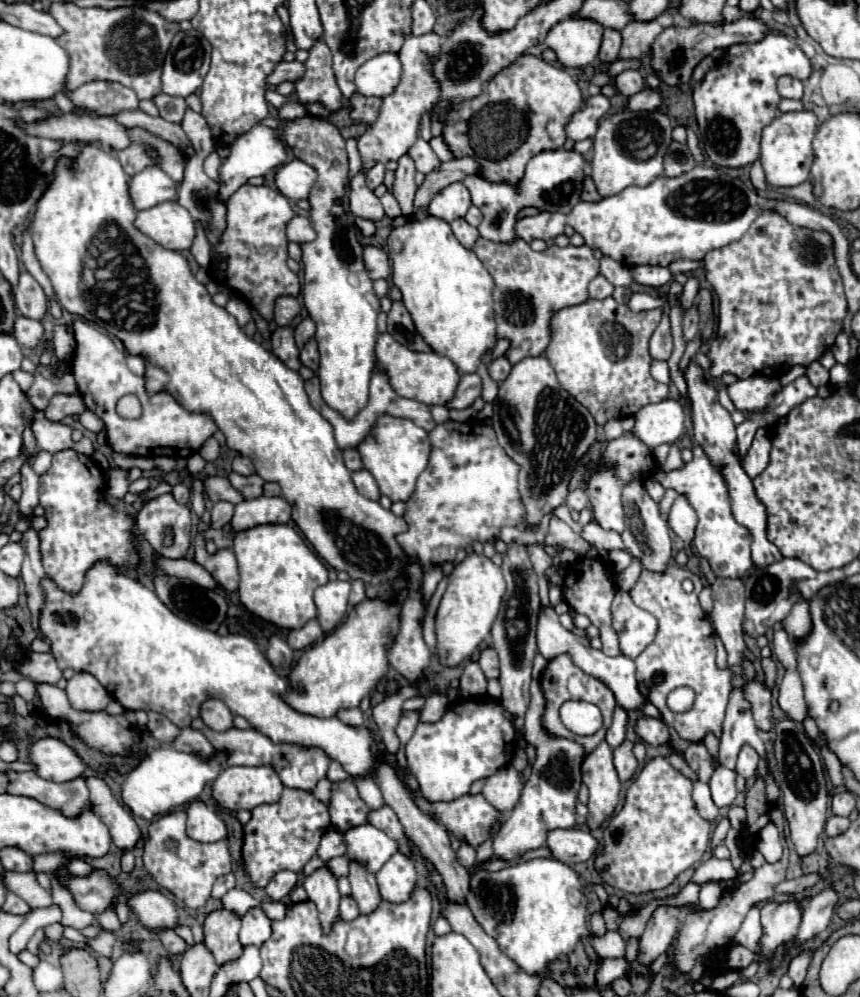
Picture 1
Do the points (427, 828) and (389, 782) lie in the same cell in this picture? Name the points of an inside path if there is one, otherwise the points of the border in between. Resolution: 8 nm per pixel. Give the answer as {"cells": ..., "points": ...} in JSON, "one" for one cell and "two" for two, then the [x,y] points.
{"cells":"one","points":[[409,807]]}

